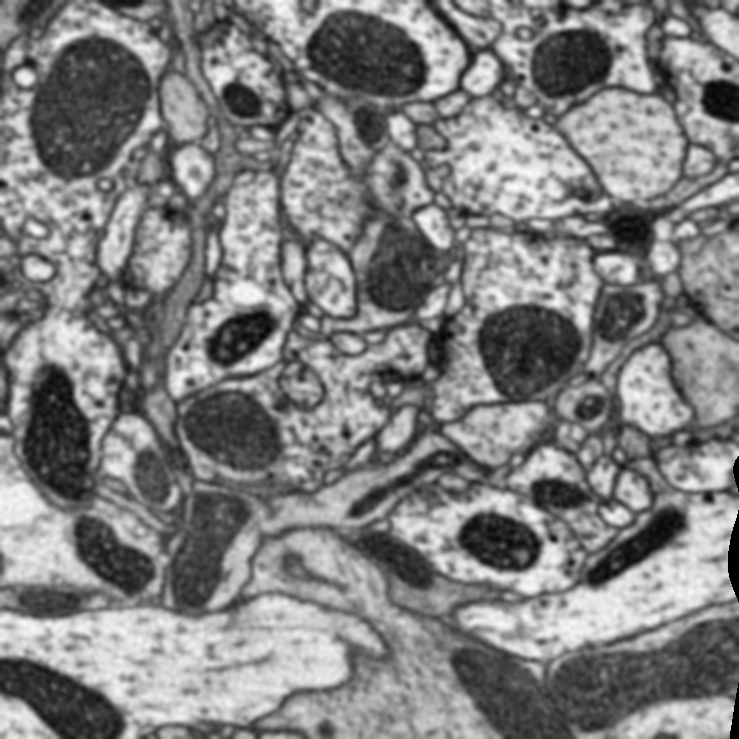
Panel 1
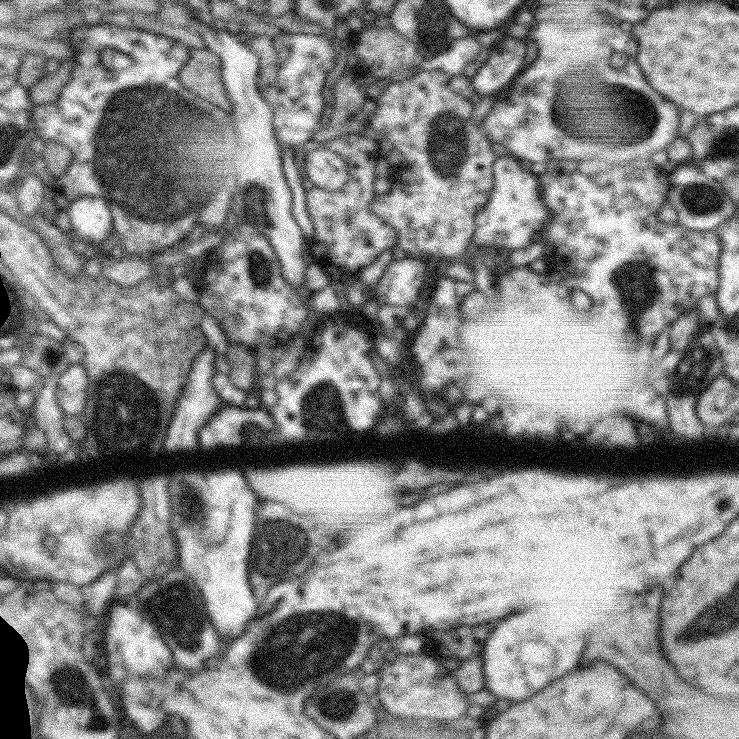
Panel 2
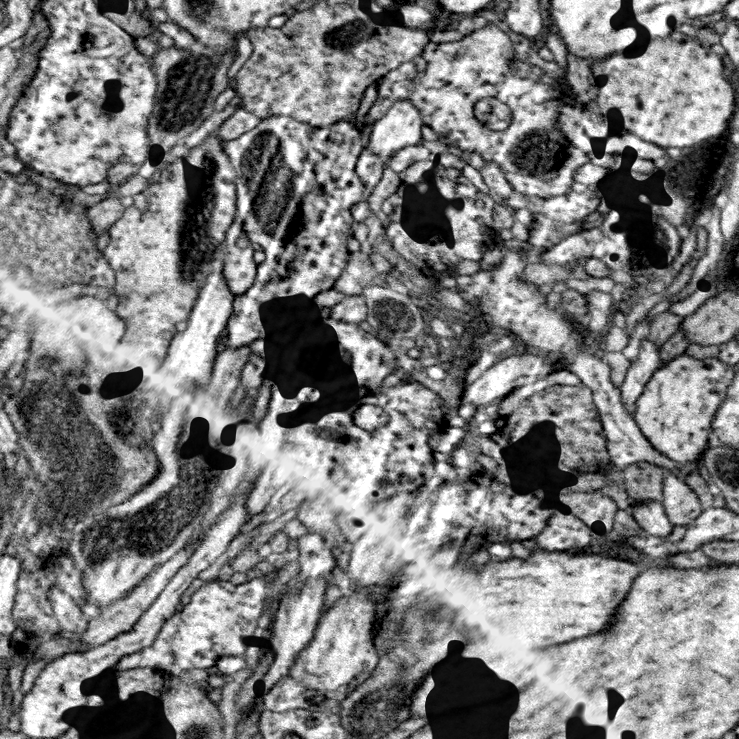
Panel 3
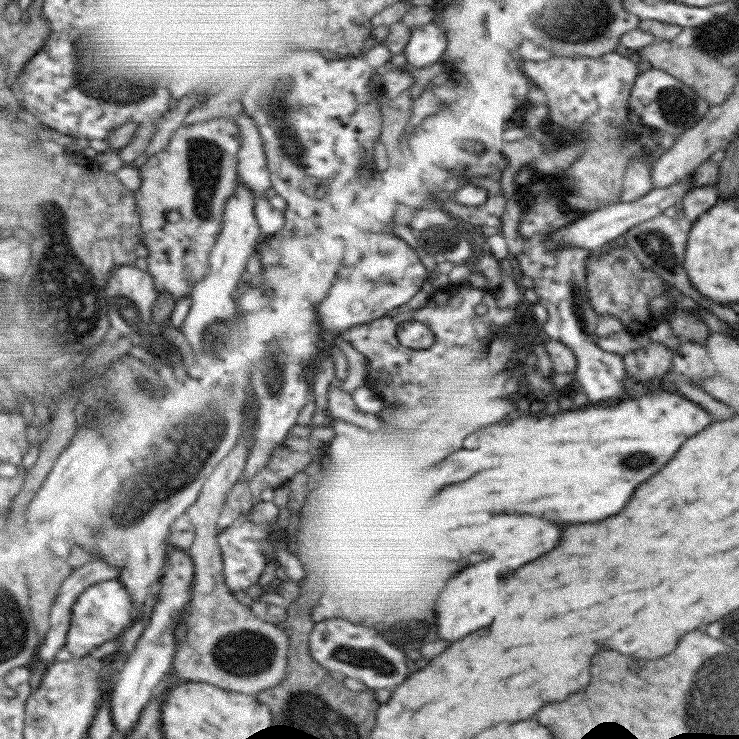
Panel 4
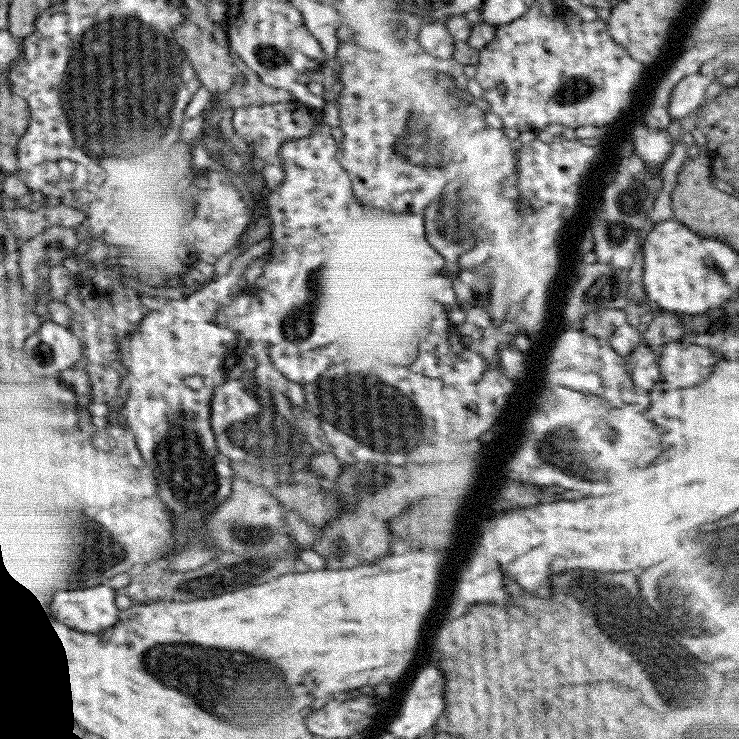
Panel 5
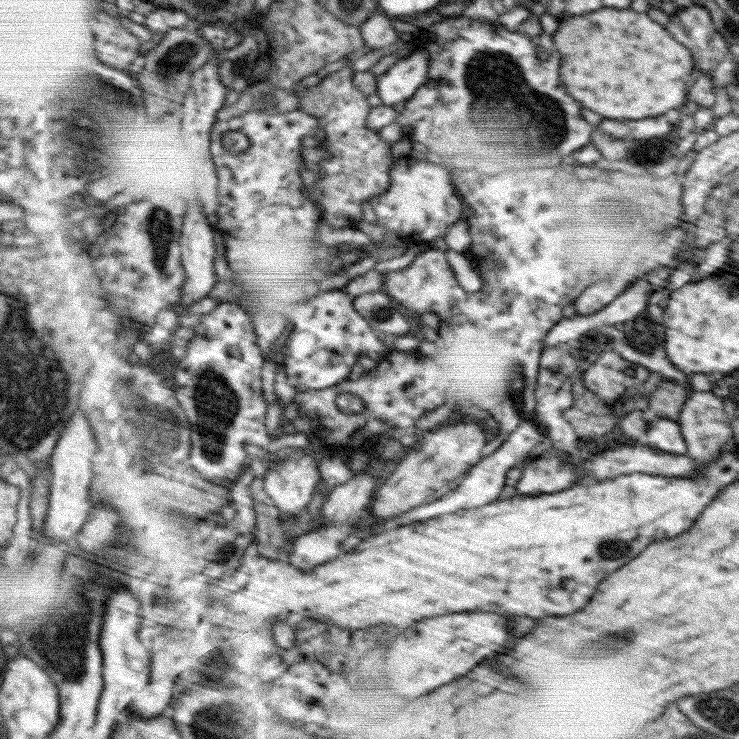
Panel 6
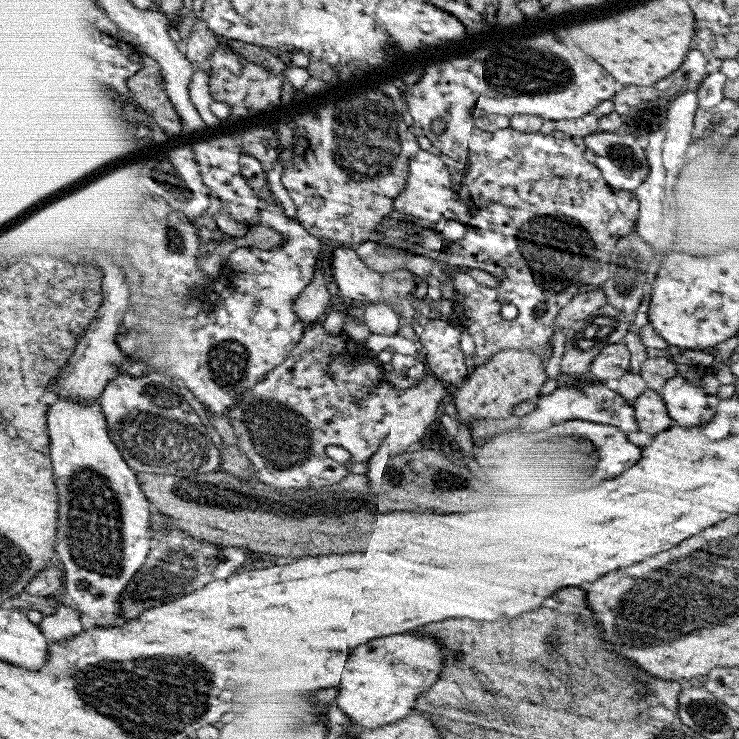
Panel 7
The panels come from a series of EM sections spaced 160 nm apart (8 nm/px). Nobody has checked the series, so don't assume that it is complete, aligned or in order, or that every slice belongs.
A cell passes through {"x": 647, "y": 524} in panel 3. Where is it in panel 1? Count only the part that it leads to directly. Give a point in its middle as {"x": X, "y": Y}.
{"x": 600, "y": 476}

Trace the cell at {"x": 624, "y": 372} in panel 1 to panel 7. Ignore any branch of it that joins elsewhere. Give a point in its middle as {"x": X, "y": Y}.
{"x": 694, "y": 302}

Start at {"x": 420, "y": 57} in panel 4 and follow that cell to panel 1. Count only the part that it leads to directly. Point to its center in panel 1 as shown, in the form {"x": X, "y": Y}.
{"x": 485, "y": 73}

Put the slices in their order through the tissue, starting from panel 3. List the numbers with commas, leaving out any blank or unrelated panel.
3, 4, 6, 2, 7, 5, 1

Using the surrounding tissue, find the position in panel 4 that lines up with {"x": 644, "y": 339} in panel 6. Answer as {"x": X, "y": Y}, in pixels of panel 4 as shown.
{"x": 667, "y": 251}

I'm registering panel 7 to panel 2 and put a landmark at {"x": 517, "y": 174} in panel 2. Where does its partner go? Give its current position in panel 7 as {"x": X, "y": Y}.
{"x": 432, "y": 168}

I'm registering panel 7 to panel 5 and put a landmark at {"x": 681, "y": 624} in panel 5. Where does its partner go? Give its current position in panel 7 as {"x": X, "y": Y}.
{"x": 640, "y": 630}

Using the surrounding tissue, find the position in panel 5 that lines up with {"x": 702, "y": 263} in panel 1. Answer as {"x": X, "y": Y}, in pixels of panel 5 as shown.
{"x": 707, "y": 122}

